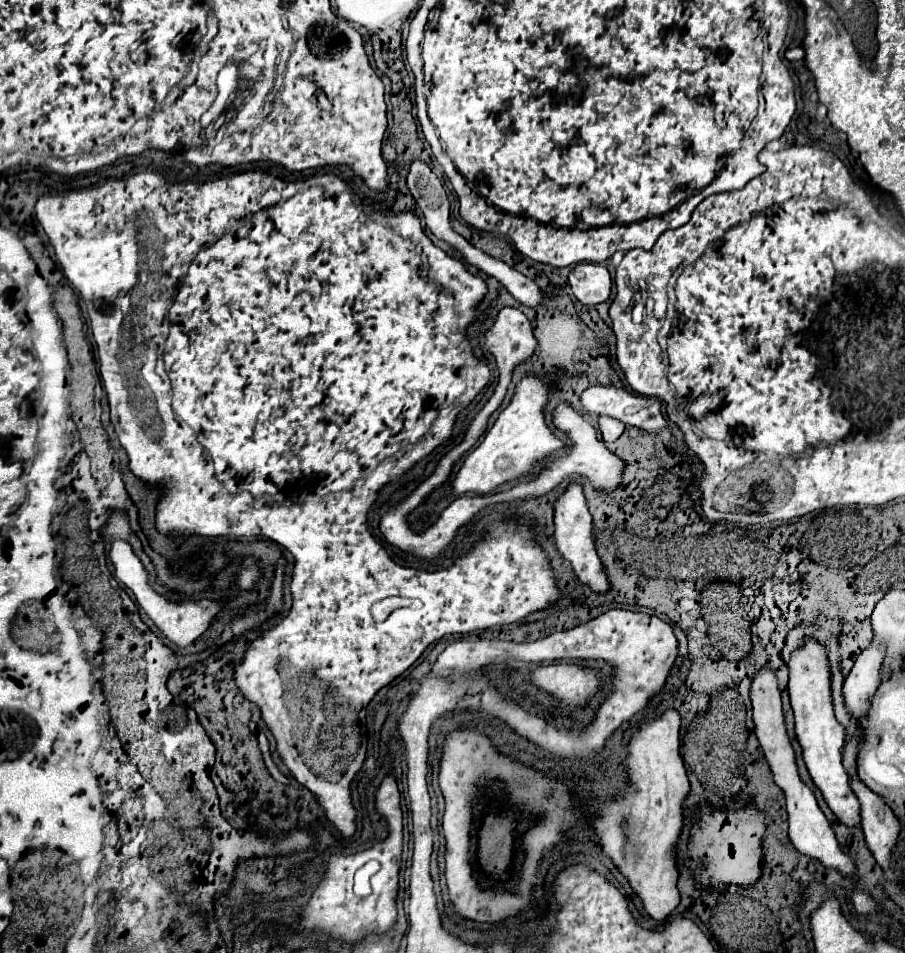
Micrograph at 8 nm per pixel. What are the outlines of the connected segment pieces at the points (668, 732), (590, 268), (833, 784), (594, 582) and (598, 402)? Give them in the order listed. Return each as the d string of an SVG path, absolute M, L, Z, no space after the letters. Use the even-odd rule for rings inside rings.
M670 709L660 719L642 725L628 747L626 767L632 787L622 801L600 803L602 819L596 823L598 841L604 853L628 877L644 909L656 921L664 921L680 903L676 889L678 853L676 845L684 827L684 801L690 783L680 757L680 715Z
M580 263L568 275L574 297L584 305L598 305L610 297L612 279L606 267L598 263Z
M804 639L804 645L792 653L788 667L790 667L788 693L796 717L796 737L802 747L808 773L816 783L816 787L822 791L828 807L832 807L836 817L850 827L860 825L860 803L848 785L848 773L842 765L840 755L840 749L844 745L844 727L834 719L830 699L830 669L826 653L816 641Z
M572 483L564 495L560 495L560 499L556 501L556 511L554 511L554 523L556 523L556 547L562 553L562 557L566 557L572 563L572 569L578 577L578 581L582 581L584 585L588 585L594 593L608 593L612 589L612 583L606 575L606 569L596 553L594 541L592 541L592 515L586 507L586 499L582 495L582 485Z
M590 385L582 393L582 405L590 413L614 417L624 425L630 425L636 429L658 431L666 427L666 419L660 413L658 399L642 397L626 389Z

